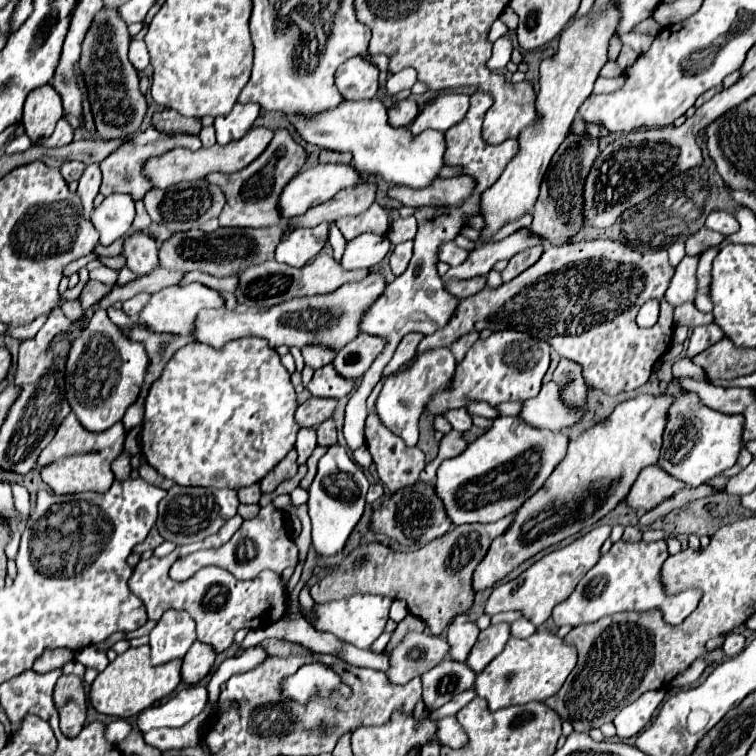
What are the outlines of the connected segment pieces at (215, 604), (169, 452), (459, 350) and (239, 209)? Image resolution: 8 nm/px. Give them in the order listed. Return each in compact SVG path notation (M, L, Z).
M234 515L230 521L226 521L226 525L222 525L222 529L210 537L206 537L206 541L194 543L194 545L184 545L184 547L176 547L168 557L150 557L150 559L142 559L136 569L134 575L130 579L130 589L144 601L148 617L158 621L162 617L164 611L168 609L184 609L190 613L190 617L196 621L198 627L198 641L206 643L214 649L214 653L222 653L224 649L228 649L234 641L236 631L244 629L244 627L254 627L254 619L260 619L262 615L270 613L274 609L274 621L282 619L288 611L290 611L290 597L288 597L288 581L282 579L282 575L274 573L274 571L262 571L258 577L250 579L250 581L238 581L234 579L226 569L220 567L204 567L200 569L196 575L192 575L188 581L172 581L168 577L168 569L172 567L172 563L184 555L190 555L198 549L218 549L224 543L228 543L232 539L232 535L240 529L242 519L238 515Z
M244 337L244 339L236 339L226 343L220 349L214 349L210 345L204 343L190 343L182 349L178 349L174 353L174 357L168 361L162 377L158 381L154 381L154 385L150 387L150 393L146 397L146 409L144 409L144 421L142 421L142 455L144 459L166 479L172 479L176 485L184 485L184 487L214 487L214 489L242 489L242 487L250 487L258 481L262 481L292 449L296 443L296 433L300 431L300 425L294 419L294 413L298 409L298 401L296 401L296 393L294 393L294 385L290 381L290 373L284 369L284 365L280 363L280 355L268 345L266 339L260 337Z
M470 331L470 333L462 335L458 341L454 341L454 345L450 349L452 349L456 361L462 361L462 357L466 355L466 351L478 341L478 337L480 337L480 331Z
M278 129L266 153L262 153L258 161L252 161L250 167L242 169L240 173L212 173L210 177L206 177L208 181L216 183L226 195L226 207L218 217L220 227L266 227L280 223L282 219L274 209L274 205L278 203L278 193L282 193L286 181L290 181L290 177L294 177L300 171L304 161L304 149L292 139L292 135L286 129Z

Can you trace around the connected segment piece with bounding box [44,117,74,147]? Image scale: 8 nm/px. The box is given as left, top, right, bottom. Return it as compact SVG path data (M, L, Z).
M62 117L62 119L58 121L52 137L48 137L48 139L44 141L44 145L46 145L46 147L62 147L62 145L68 145L68 143L72 141L72 137L74 137L74 129L72 129L70 123Z

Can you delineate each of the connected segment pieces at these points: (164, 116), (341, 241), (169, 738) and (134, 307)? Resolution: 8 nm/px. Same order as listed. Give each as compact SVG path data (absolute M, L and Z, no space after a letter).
M164 109L160 113L152 115L152 125L166 133L166 135L178 135L178 133L188 133L188 135L198 135L202 125L198 119L188 119L182 117L180 113L174 113L174 109Z
M332 225L332 233L330 233L330 245L332 245L332 249L334 249L334 259L336 259L336 263L340 263L340 257L342 257L342 253L344 253L344 247L346 247L346 239L344 239L344 235L340 233L340 229L336 227L336 225Z
M206 707L198 716L180 728L152 729L143 734L143 738L147 744L162 752L168 749L182 749L182 747L198 745L200 737L197 730L200 724L208 718L209 713L210 708Z
M140 293L138 297L132 297L132 299L124 301L124 303L122 303L122 311L124 311L128 317L136 319L136 317L138 317L138 313L142 311L142 307L146 305L146 301L148 301L148 299L150 299L150 295L148 295L148 293Z

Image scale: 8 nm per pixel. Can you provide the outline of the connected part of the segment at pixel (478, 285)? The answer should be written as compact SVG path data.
M474 277L472 281L450 281L446 285L446 291L458 299L466 299L472 297L474 293L482 291L486 285L486 277Z

